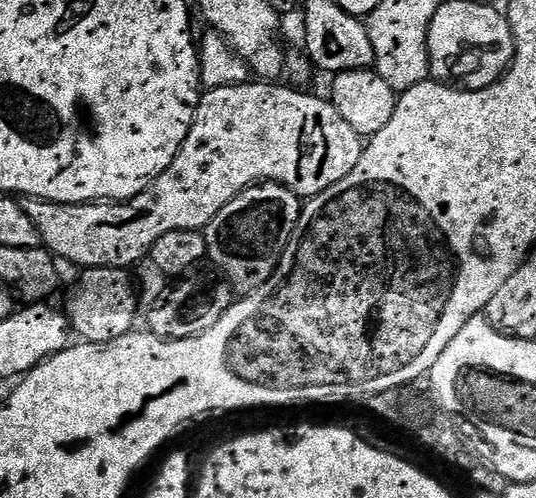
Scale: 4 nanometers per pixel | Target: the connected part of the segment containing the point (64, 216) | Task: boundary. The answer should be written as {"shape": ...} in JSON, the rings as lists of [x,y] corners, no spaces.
{"shape":[[[247,83],[240,87],[205,90],[198,98],[194,122],[176,159],[172,159],[170,166],[131,201],[61,205],[55,201],[39,201],[36,197],[25,198],[22,206],[28,219],[36,223],[36,231],[42,236],[42,245],[55,258],[63,257],[74,267],[129,270],[139,262],[147,260],[150,249],[156,239],[160,239],[160,235],[168,235],[168,231],[205,230],[210,221],[220,215],[220,207],[232,203],[236,195],[240,195],[251,185],[285,185],[287,189],[298,194],[299,198],[309,199],[340,183],[340,179],[344,179],[344,175],[348,175],[348,171],[352,171],[352,167],[360,163],[364,148],[363,138],[356,131],[352,131],[348,123],[344,123],[333,101],[325,96],[313,97],[306,93],[310,91],[303,91],[298,87],[283,85]]]}

